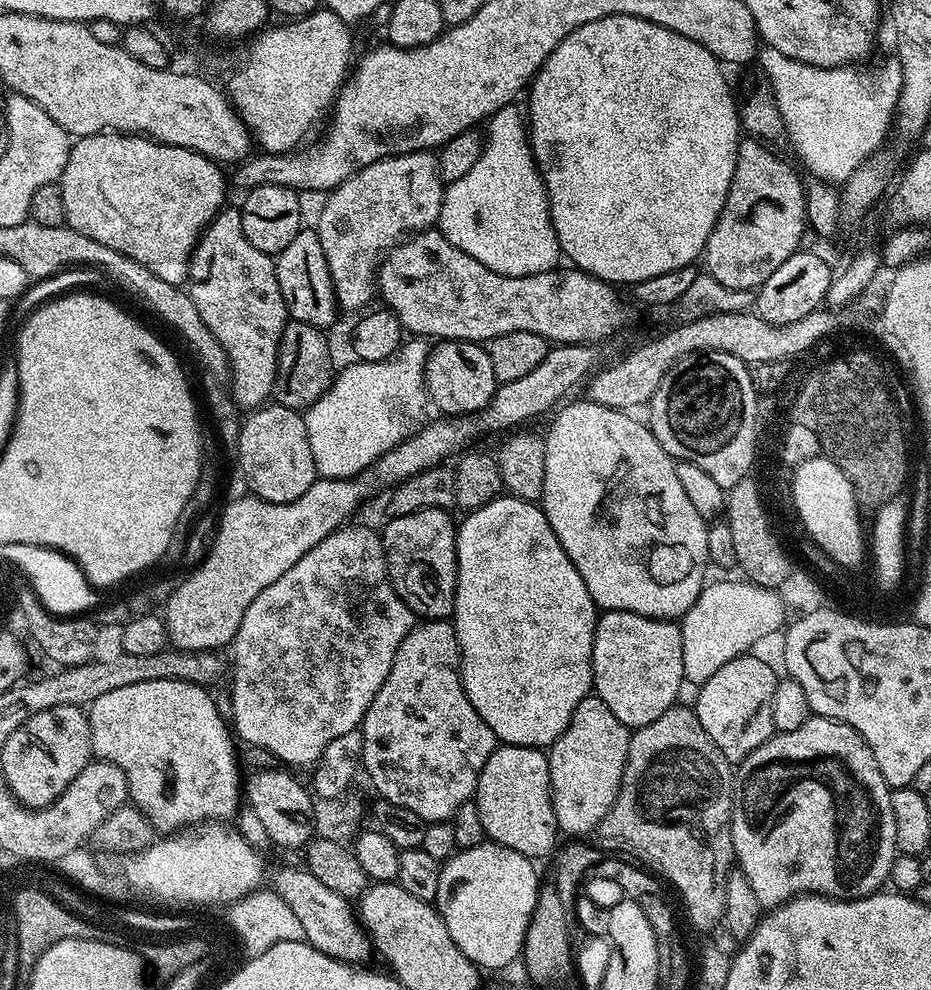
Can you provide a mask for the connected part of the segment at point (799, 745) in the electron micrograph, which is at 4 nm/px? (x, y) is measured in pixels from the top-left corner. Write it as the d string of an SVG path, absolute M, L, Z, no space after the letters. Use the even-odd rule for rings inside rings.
M812 714L806 722L802 722L802 726L798 726L798 730L776 732L766 742L762 742L758 750L750 753L745 760L739 761L735 765L732 781L732 855L739 871L744 873L746 881L754 890L761 909L774 909L794 896L805 894L826 896L830 900L857 900L881 891L889 883L892 863L898 855L892 793L893 789L889 788L882 778L882 770L878 770L878 762L874 762L874 754L868 743L850 726L825 716Z

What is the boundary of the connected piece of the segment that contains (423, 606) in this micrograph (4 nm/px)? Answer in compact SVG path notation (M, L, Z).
M427 508L414 514L393 516L382 528L384 557L388 560L388 577L397 594L410 606L417 617L424 620L448 620L456 605L456 534L457 521L452 521L453 513L442 508Z

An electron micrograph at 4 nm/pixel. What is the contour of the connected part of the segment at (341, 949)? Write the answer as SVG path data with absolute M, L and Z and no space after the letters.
M284 868L276 876L274 891L287 902L290 910L302 922L304 940L314 950L326 954L335 960L343 960L353 966L367 965L367 960L374 956L372 937L364 930L357 909L342 894L330 890L314 874L296 868Z

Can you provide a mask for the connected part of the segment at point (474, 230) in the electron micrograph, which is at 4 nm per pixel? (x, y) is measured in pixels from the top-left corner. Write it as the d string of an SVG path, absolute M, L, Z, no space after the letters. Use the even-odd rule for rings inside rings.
M515 103L508 104L490 118L484 149L478 162L474 162L474 167L462 174L462 178L445 187L438 231L451 244L458 246L458 250L470 254L470 258L478 258L482 266L490 266L490 270L498 274L529 276L553 271L561 263L559 260L562 260L562 253L550 218L544 179L541 178L540 169L532 156L530 136L526 131L526 116L516 107Z

